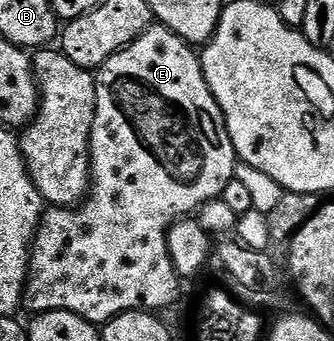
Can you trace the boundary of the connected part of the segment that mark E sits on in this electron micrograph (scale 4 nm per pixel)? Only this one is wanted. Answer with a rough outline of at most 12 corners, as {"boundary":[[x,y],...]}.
{"boundary":[[190,42],[95,74],[91,189],[51,208],[22,305],[176,305],[167,229],[237,155]]}

